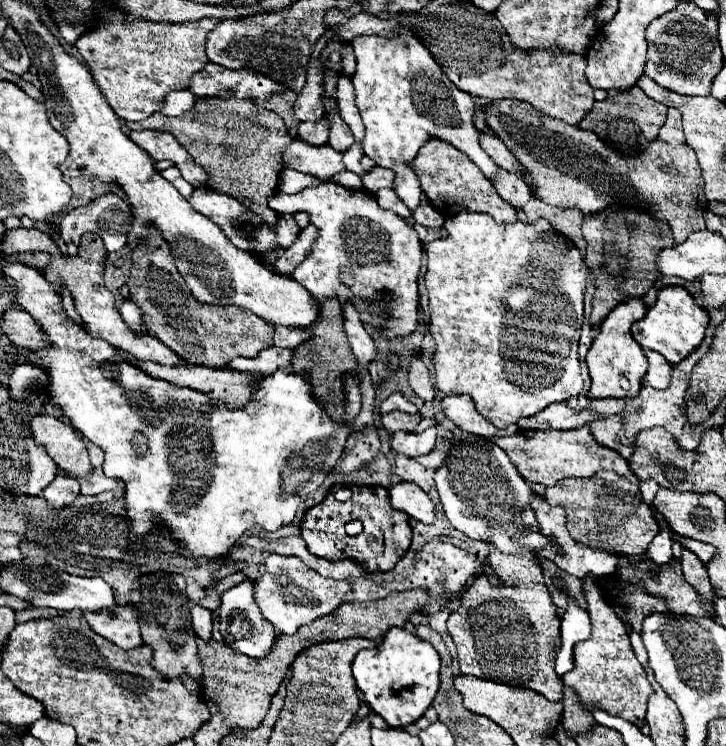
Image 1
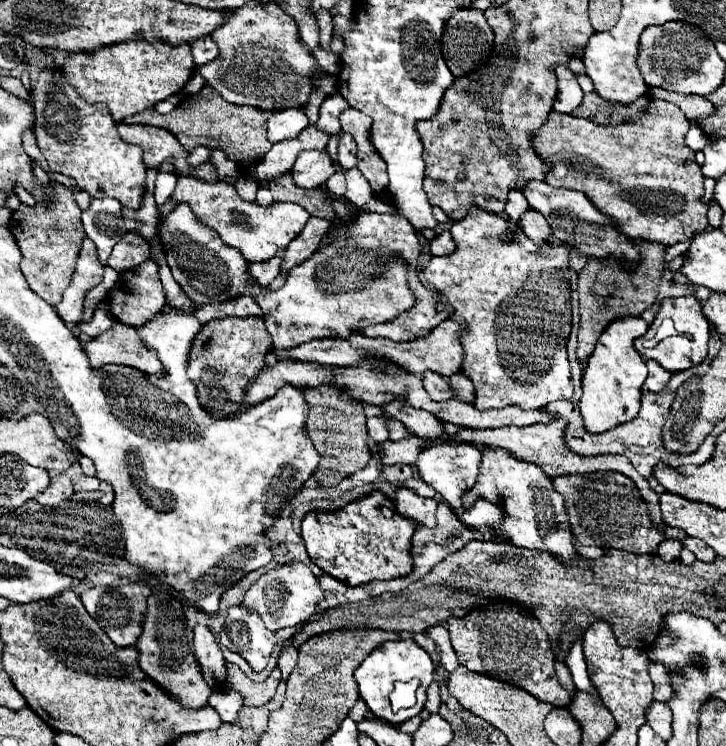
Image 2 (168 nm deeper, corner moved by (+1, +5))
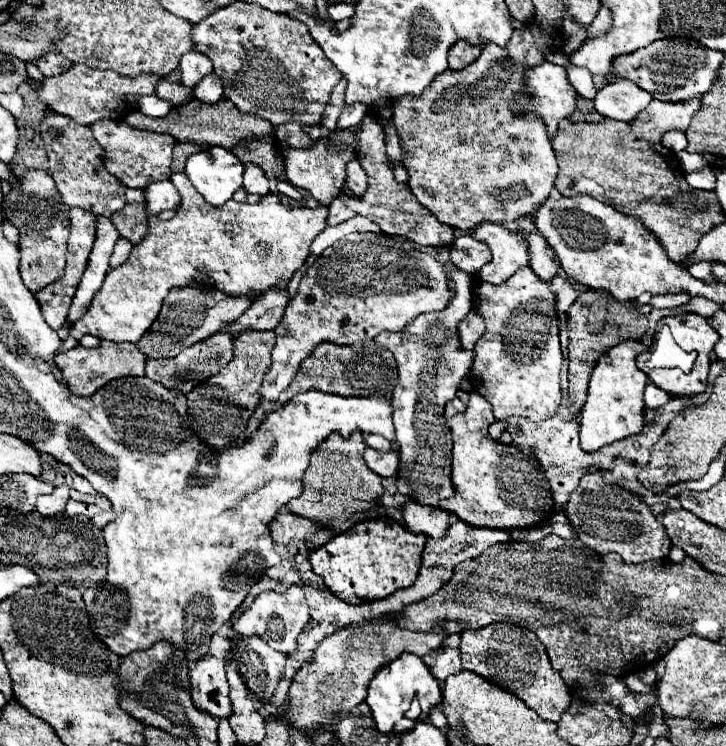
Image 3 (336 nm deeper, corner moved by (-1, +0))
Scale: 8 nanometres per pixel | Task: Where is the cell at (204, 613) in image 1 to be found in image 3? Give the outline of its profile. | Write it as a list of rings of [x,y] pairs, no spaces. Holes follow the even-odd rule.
[[[205,655],[189,665],[193,703],[197,703],[201,711],[211,711],[219,719],[229,717],[231,711],[225,673],[225,659],[217,659],[213,655]]]

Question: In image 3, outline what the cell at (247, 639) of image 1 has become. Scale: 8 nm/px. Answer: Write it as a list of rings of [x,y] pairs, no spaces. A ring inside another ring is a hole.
[[[259,635],[233,637],[233,659],[239,673],[245,677],[247,687],[261,699],[269,699],[275,691],[281,671],[285,667],[285,655],[271,649]]]

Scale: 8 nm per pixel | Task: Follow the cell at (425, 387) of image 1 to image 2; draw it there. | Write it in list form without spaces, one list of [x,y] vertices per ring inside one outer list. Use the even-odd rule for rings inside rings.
[[[425,372],[423,374],[423,386],[427,390],[427,394],[435,400],[435,402],[445,402],[445,400],[453,400],[453,390],[447,384],[447,380],[435,372]]]

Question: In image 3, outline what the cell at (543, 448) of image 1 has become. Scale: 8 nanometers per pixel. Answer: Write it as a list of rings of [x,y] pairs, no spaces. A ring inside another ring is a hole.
[[[367,447],[363,457],[365,457],[365,463],[369,465],[369,469],[381,477],[395,477],[399,471],[399,451],[395,451],[395,449],[389,449],[383,453],[383,451]]]

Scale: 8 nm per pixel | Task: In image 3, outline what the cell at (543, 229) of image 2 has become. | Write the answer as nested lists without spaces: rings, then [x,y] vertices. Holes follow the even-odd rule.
[[[531,231],[527,235],[527,241],[529,241],[529,251],[531,251],[531,269],[537,273],[539,279],[551,281],[559,269],[557,253],[537,231]]]

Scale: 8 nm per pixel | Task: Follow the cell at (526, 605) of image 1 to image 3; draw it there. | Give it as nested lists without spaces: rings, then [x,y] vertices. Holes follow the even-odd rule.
[[[491,623],[481,629],[465,629],[461,633],[459,651],[463,669],[469,669],[499,685],[501,689],[517,695],[547,721],[557,723],[565,707],[569,707],[571,703],[571,689],[553,671],[541,641],[525,628],[517,627],[513,623]]]

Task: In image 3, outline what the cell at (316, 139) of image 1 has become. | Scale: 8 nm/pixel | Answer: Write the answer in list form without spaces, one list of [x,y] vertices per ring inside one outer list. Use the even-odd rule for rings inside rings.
[[[361,103],[357,105],[345,105],[339,119],[337,119],[337,129],[349,129],[355,127],[357,123],[361,123],[361,119],[367,115],[367,107],[361,107]]]

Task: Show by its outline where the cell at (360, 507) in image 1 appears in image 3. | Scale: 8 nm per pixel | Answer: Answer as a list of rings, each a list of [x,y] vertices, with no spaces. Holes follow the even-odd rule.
[[[385,517],[365,519],[351,529],[333,537],[319,549],[309,553],[311,567],[323,577],[325,585],[347,603],[365,603],[383,599],[401,587],[415,583],[421,565],[425,535],[407,531],[399,523],[389,523]]]

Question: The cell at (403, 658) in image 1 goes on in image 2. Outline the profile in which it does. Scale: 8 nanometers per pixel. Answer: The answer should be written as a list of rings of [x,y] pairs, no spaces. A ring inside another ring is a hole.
[[[397,640],[397,642],[385,642],[379,648],[375,648],[365,660],[363,664],[355,670],[355,680],[359,684],[359,696],[361,700],[369,706],[369,710],[375,714],[375,718],[385,720],[389,724],[401,724],[413,716],[417,716],[427,700],[427,686],[431,684],[435,674],[435,666],[431,656],[419,646],[415,644],[415,640]],[[405,678],[419,678],[421,686],[417,688],[417,704],[409,710],[401,710],[397,714],[391,712],[391,704],[389,704],[389,692],[393,690],[393,682],[397,680],[405,680]]]

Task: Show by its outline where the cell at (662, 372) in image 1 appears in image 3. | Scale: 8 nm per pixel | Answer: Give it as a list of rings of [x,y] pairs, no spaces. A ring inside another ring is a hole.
[[[647,383],[647,389],[645,389],[645,405],[647,407],[661,407],[661,405],[665,405],[667,401],[671,399],[671,395],[667,393],[667,391],[663,391],[661,387],[657,387],[655,383]]]

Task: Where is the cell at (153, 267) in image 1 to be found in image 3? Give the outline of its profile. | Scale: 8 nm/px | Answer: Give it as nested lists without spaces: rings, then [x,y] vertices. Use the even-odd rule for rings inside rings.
[[[245,329],[233,341],[233,359],[217,373],[199,383],[189,395],[189,421],[197,435],[211,447],[231,447],[245,437],[247,421],[259,405],[259,387],[265,371],[269,371],[271,349],[275,343],[273,331]]]

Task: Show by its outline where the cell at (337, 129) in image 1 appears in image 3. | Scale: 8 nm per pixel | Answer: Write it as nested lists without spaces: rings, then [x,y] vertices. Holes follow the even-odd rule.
[[[357,159],[347,163],[347,181],[345,181],[345,187],[353,195],[363,195],[367,191],[367,175],[361,169],[361,165],[357,163]]]

